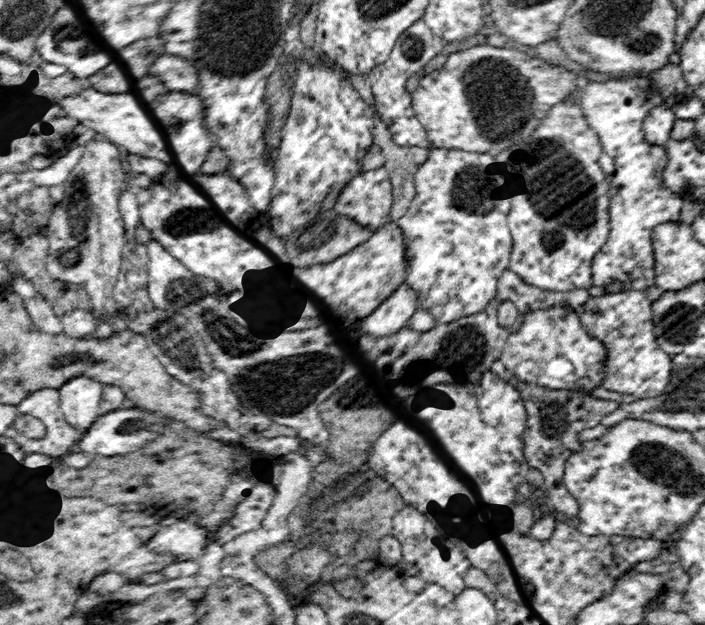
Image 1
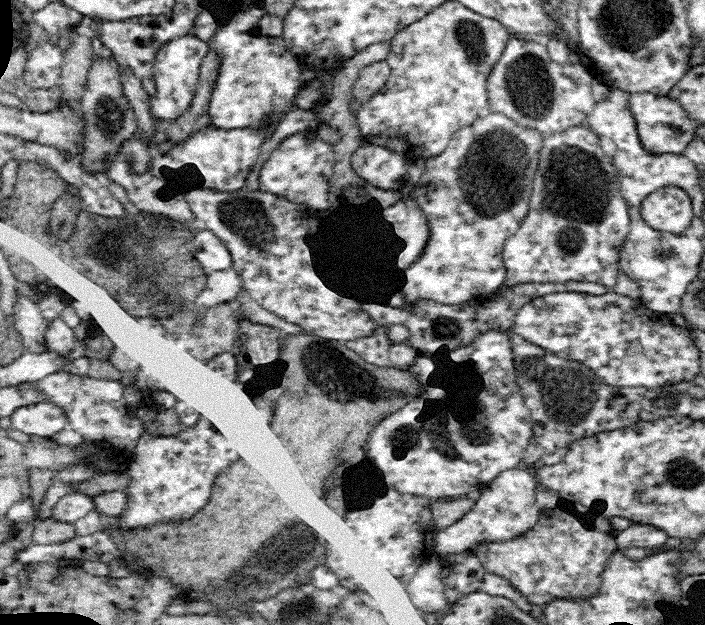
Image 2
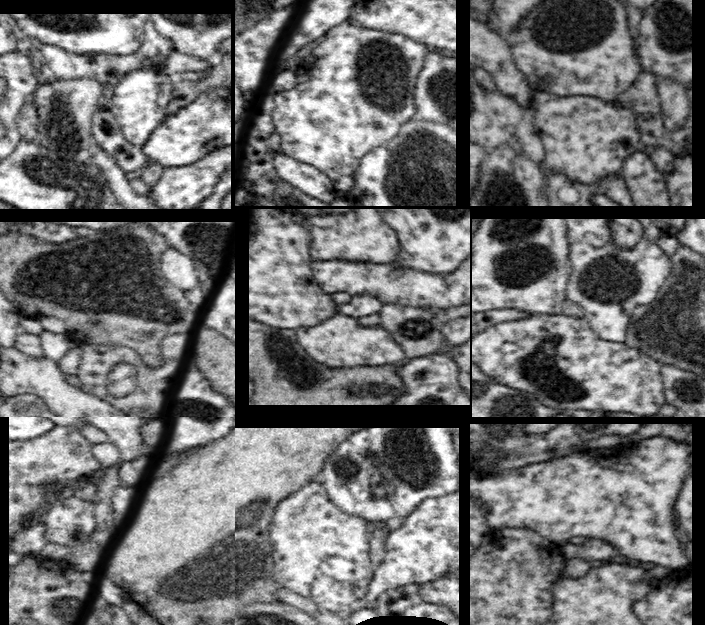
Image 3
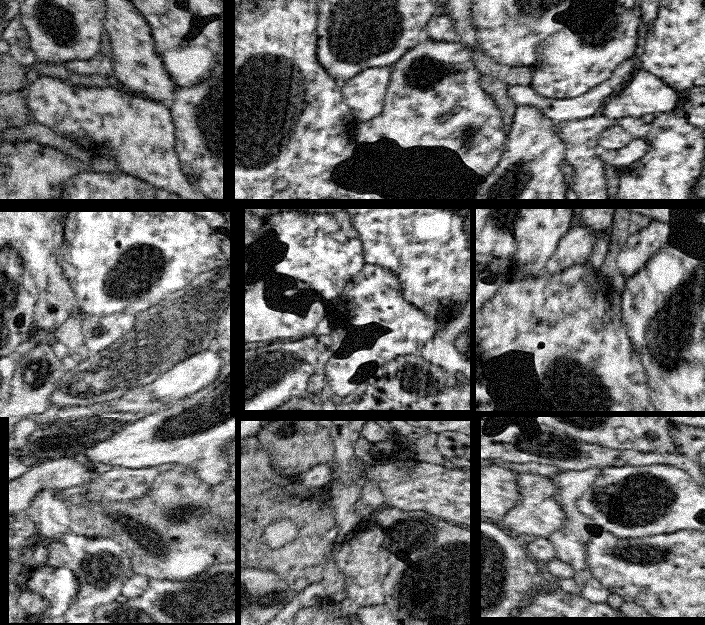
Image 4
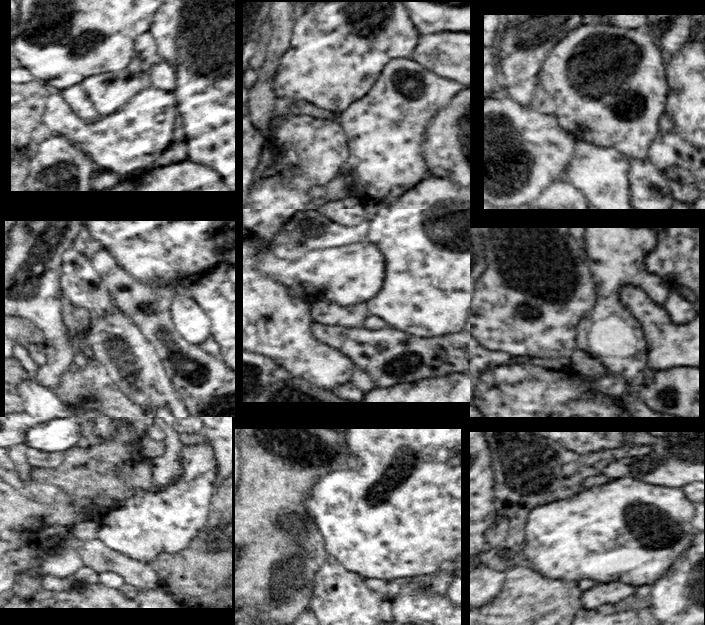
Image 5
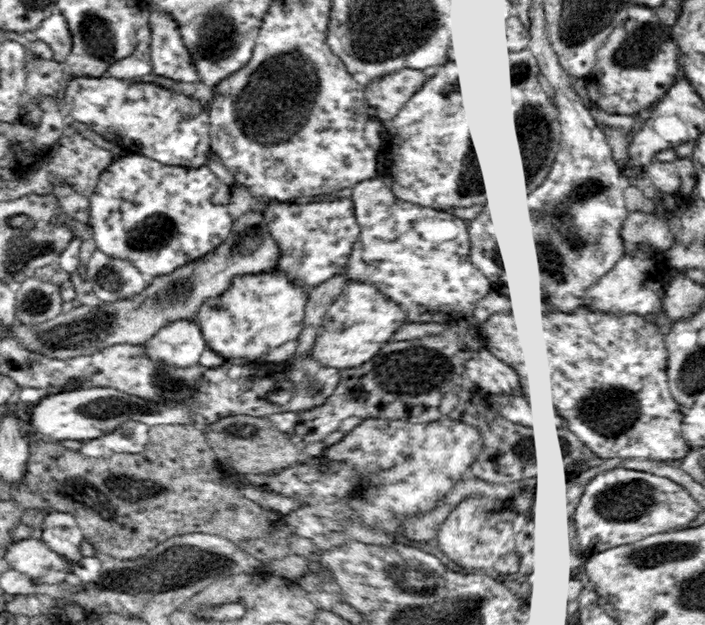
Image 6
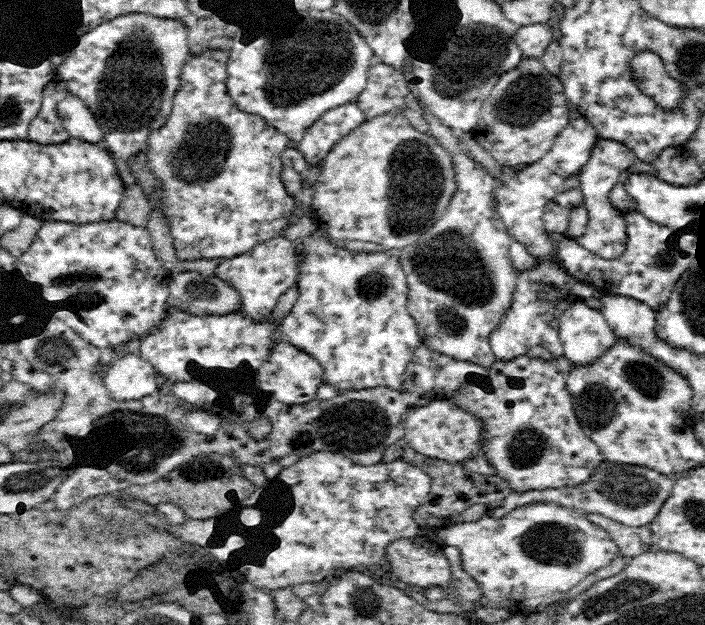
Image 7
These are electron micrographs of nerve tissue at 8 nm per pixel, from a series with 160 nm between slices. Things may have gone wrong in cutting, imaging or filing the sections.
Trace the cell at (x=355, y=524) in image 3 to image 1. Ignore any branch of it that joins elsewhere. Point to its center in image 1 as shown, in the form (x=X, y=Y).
(x=419, y=542)

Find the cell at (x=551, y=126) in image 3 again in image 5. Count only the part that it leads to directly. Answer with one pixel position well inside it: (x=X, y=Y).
(x=652, y=198)

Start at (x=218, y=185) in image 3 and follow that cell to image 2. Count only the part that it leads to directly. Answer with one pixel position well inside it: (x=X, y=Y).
(x=296, y=122)

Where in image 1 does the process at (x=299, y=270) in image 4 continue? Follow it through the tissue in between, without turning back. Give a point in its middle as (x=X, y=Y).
(x=368, y=195)

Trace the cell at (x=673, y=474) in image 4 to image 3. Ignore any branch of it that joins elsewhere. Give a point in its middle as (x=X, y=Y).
(x=627, y=494)

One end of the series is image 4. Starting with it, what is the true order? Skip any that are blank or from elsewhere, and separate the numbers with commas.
4, 6, 7, 1, 5, 2, 3

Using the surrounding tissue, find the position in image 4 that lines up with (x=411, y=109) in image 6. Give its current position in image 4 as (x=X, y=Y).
(x=394, y=105)

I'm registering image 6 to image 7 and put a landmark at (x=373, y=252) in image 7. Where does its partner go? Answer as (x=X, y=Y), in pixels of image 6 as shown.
(x=447, y=208)

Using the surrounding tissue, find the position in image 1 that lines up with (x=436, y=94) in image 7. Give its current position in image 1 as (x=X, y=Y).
(x=504, y=9)

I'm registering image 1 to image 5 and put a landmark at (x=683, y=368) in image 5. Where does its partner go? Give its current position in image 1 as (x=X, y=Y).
(x=702, y=295)

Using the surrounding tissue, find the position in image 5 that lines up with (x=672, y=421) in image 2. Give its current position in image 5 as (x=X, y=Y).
(x=643, y=486)

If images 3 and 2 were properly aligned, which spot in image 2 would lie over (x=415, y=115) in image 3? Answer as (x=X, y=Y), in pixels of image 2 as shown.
(x=501, y=102)

